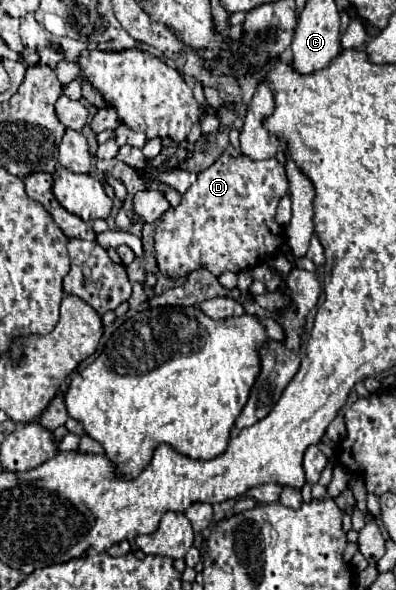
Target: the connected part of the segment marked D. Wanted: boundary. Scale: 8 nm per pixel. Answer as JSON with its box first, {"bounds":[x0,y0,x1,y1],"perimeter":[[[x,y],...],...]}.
{"bounds":[155,153,287,277],"perimeter":[[[225,153],[219,161],[215,161],[211,167],[197,175],[197,181],[183,195],[181,205],[171,207],[161,217],[161,223],[155,231],[155,257],[159,269],[169,277],[187,277],[191,271],[203,265],[219,277],[225,271],[239,273],[243,269],[265,263],[285,243],[285,231],[275,221],[277,203],[285,195],[287,177],[283,165],[277,159],[251,161],[249,157],[231,157]]]}

